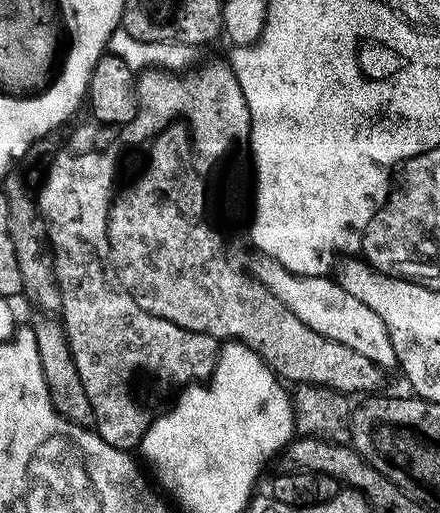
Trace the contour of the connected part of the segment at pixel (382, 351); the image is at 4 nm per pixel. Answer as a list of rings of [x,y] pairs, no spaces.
[[[261,255],[254,265],[251,265],[251,271],[254,276],[291,311],[291,315],[299,315],[311,331],[319,331],[327,339],[335,339],[335,343],[343,343],[343,347],[351,347],[351,351],[359,351],[359,355],[367,355],[371,363],[378,365],[382,371],[398,368],[395,347],[391,347],[391,335],[387,327],[383,327],[383,319],[367,307],[351,291],[347,291],[341,285],[340,280],[333,279],[326,275],[316,277],[315,275],[299,275],[294,273],[283,262],[279,262],[270,255]]]

